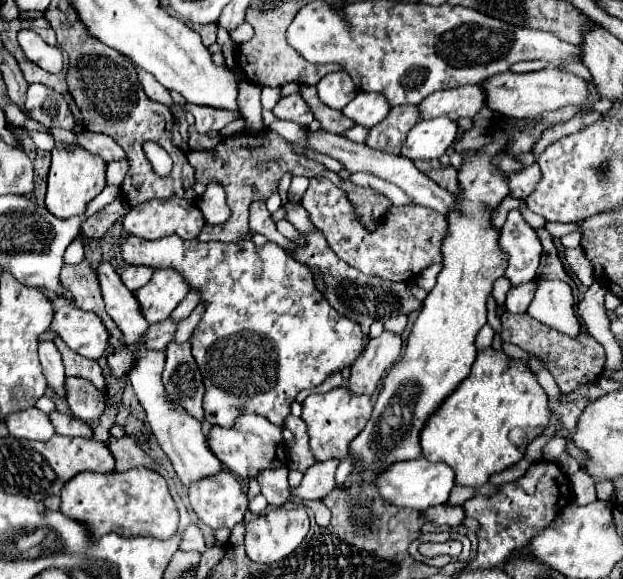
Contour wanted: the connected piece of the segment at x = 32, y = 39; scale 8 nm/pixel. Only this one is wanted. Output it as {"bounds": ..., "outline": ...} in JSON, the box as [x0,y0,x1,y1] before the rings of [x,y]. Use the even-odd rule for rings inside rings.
{"bounds":[18,30,62,72],"outline":[[[24,30],[18,34],[20,48],[26,52],[26,56],[38,64],[40,68],[48,72],[60,72],[62,70],[62,54],[58,48],[48,46],[36,32]]]}

